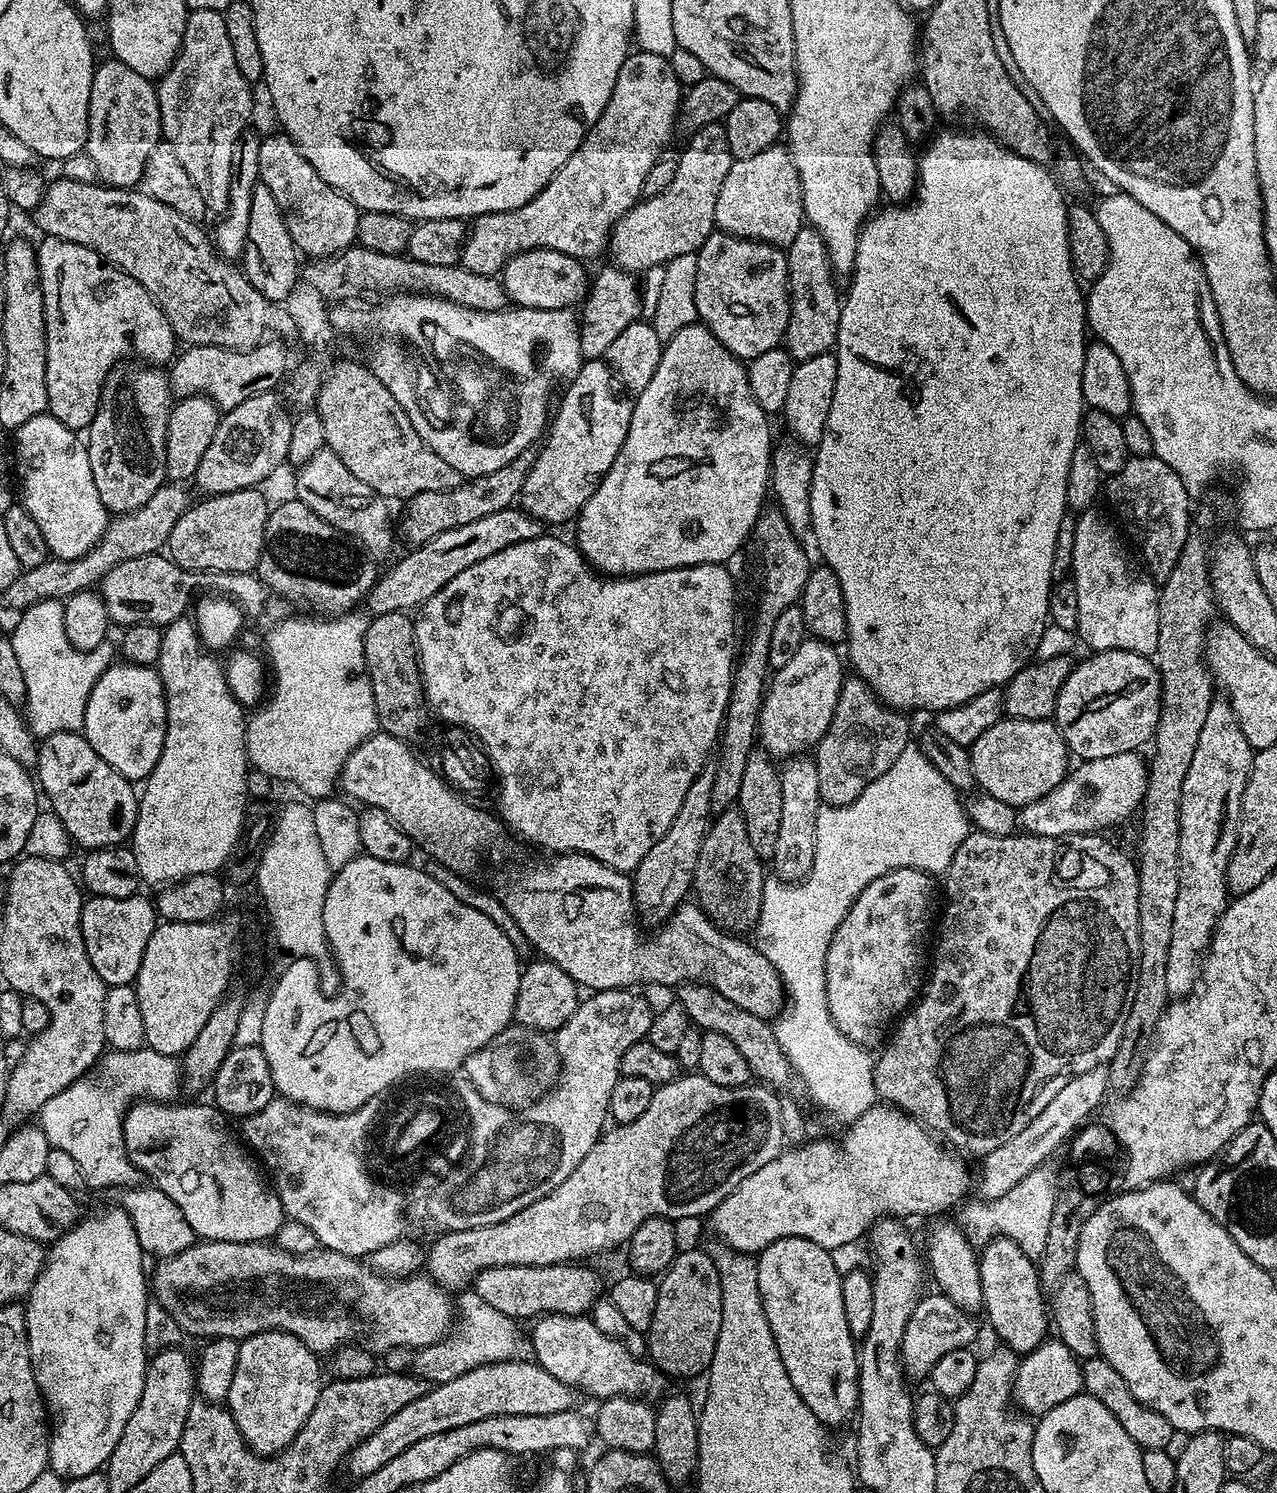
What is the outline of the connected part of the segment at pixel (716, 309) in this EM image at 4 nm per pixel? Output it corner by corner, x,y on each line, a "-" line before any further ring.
713,231
697,252
694,302
697,319
741,360
781,345
790,318
788,260
783,249

